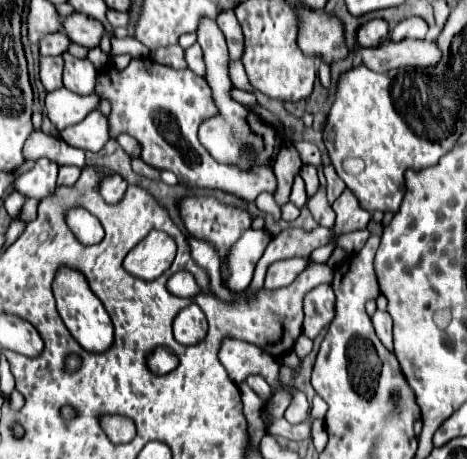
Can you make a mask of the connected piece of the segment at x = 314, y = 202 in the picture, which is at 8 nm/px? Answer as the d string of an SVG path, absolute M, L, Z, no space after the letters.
M319 188L317 194L307 202L307 208L311 210L311 214L319 226L325 226L325 228L335 226L335 212L333 212L331 204L327 202L323 188Z

